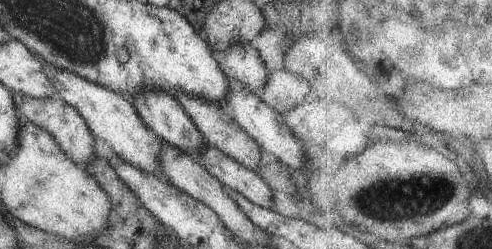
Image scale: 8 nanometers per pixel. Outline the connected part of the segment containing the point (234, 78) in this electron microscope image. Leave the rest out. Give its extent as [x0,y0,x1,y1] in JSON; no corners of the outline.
[215,43,269,94]

